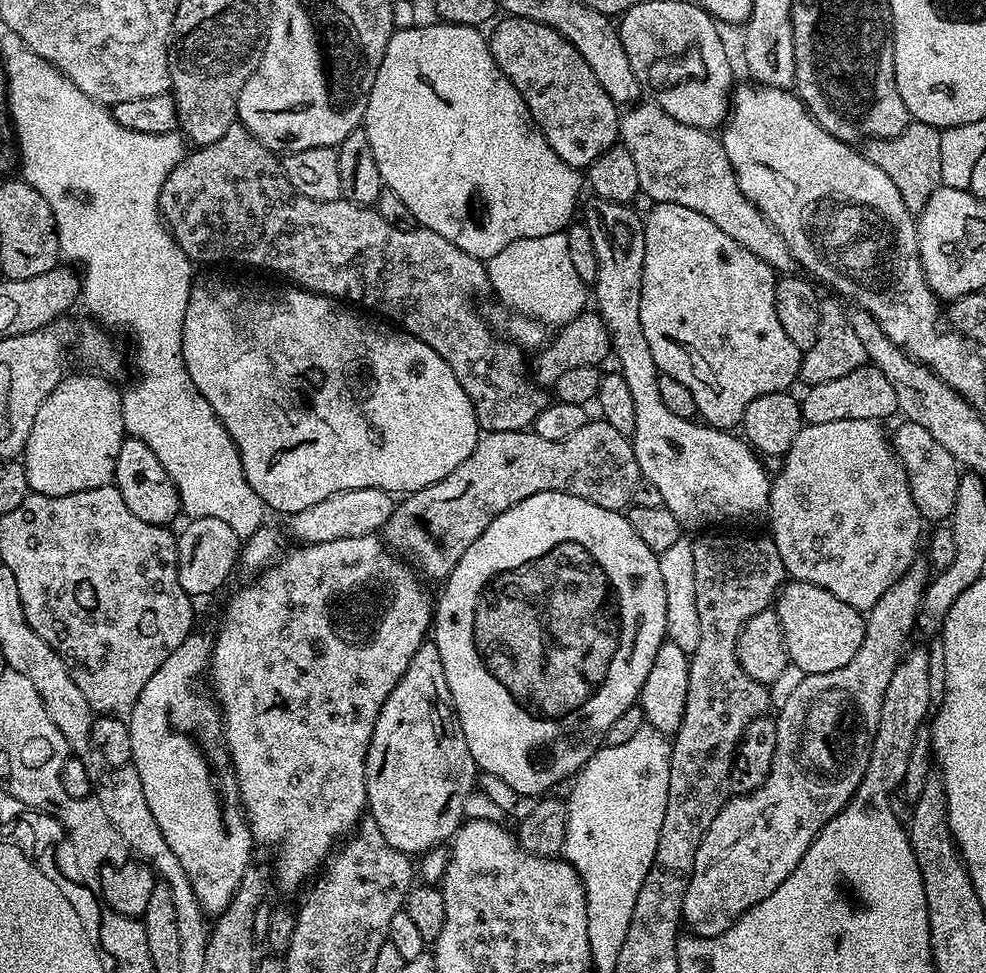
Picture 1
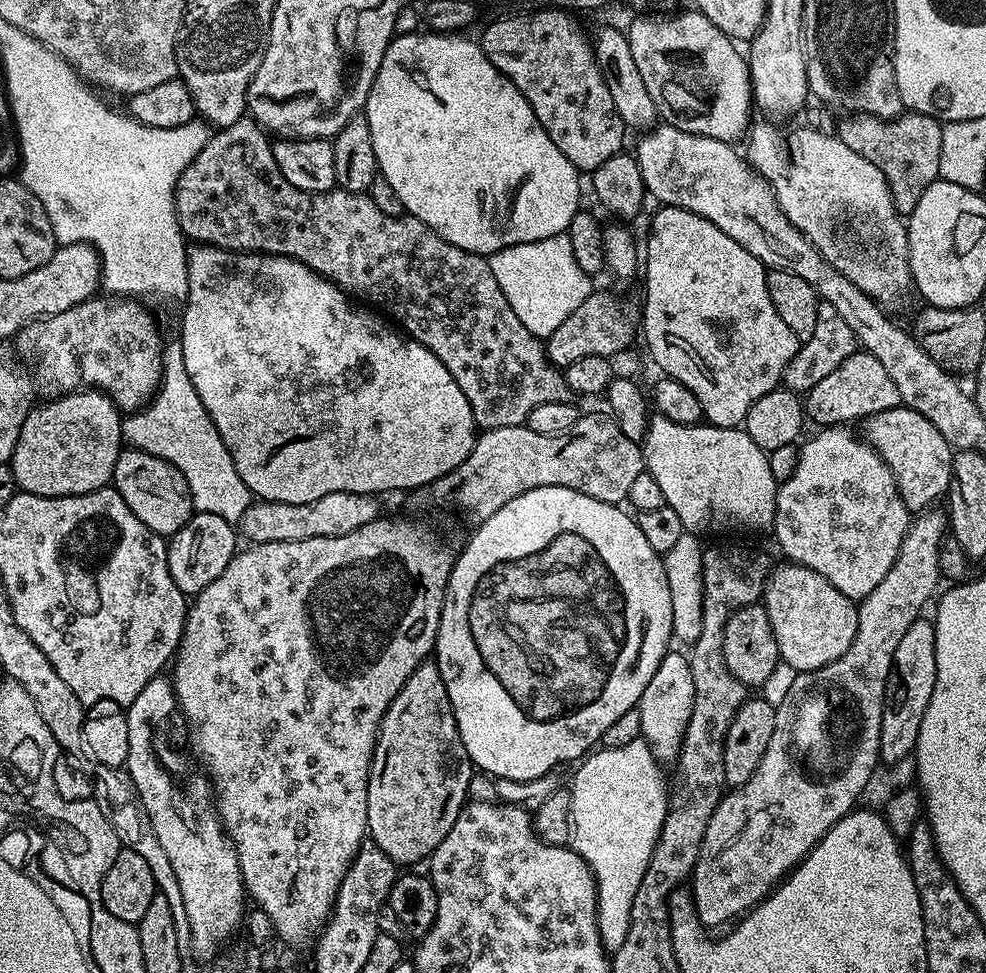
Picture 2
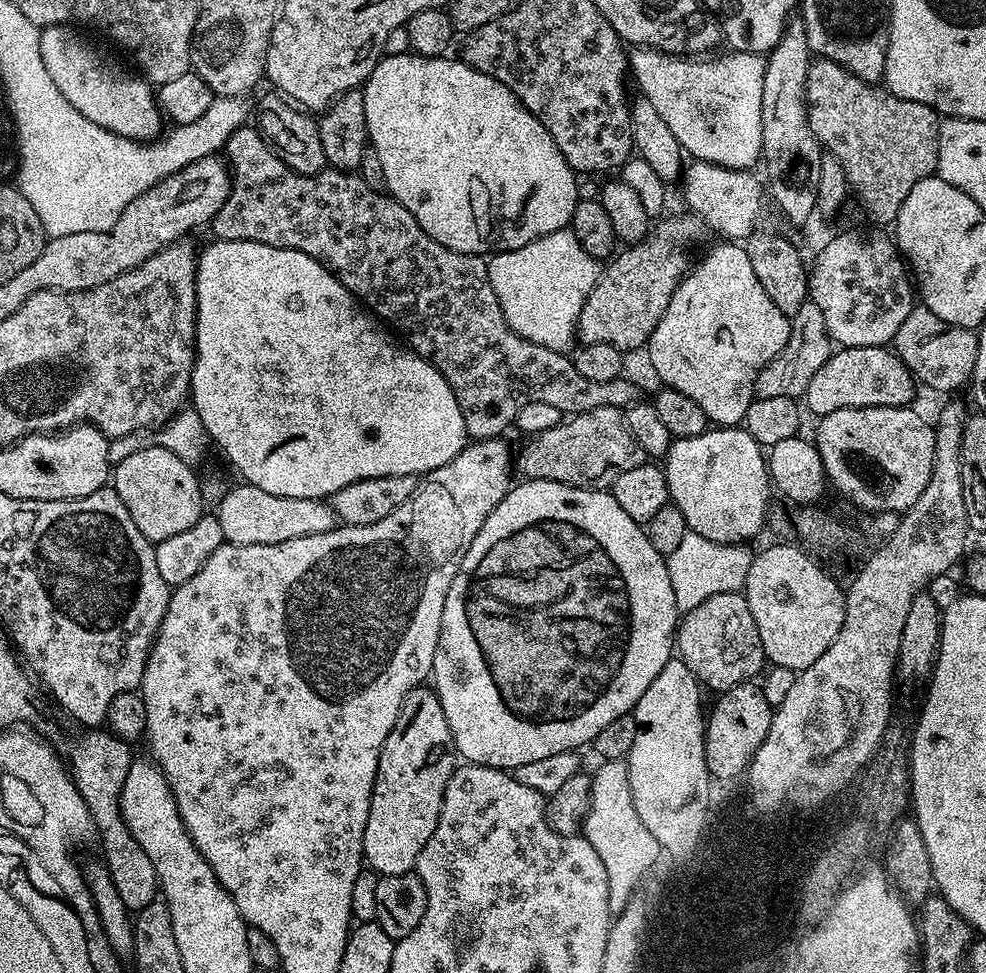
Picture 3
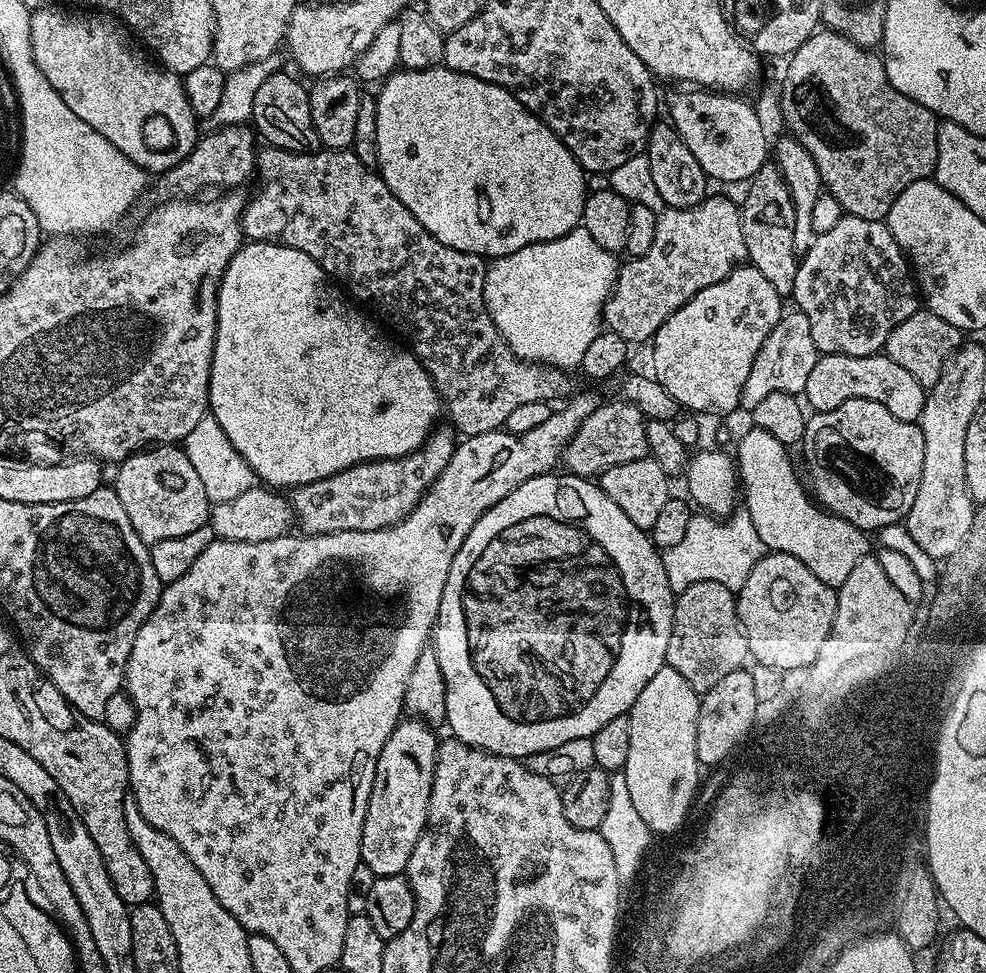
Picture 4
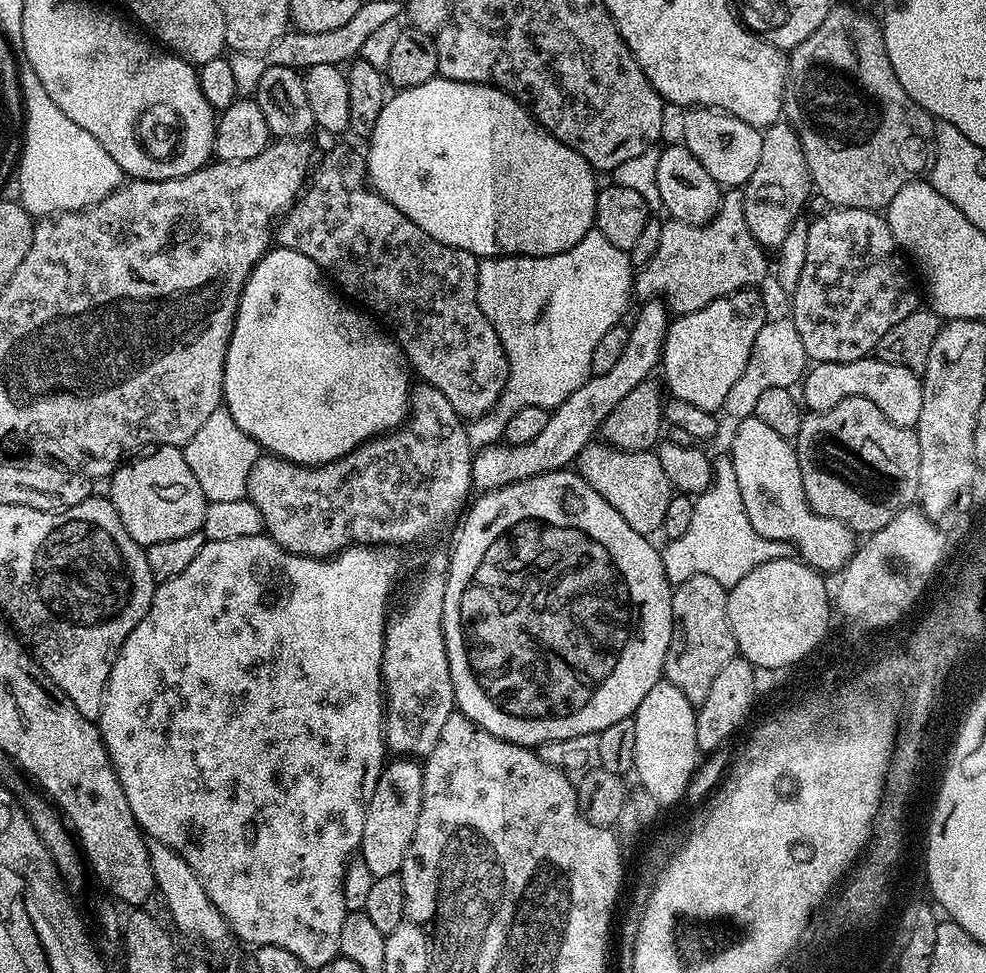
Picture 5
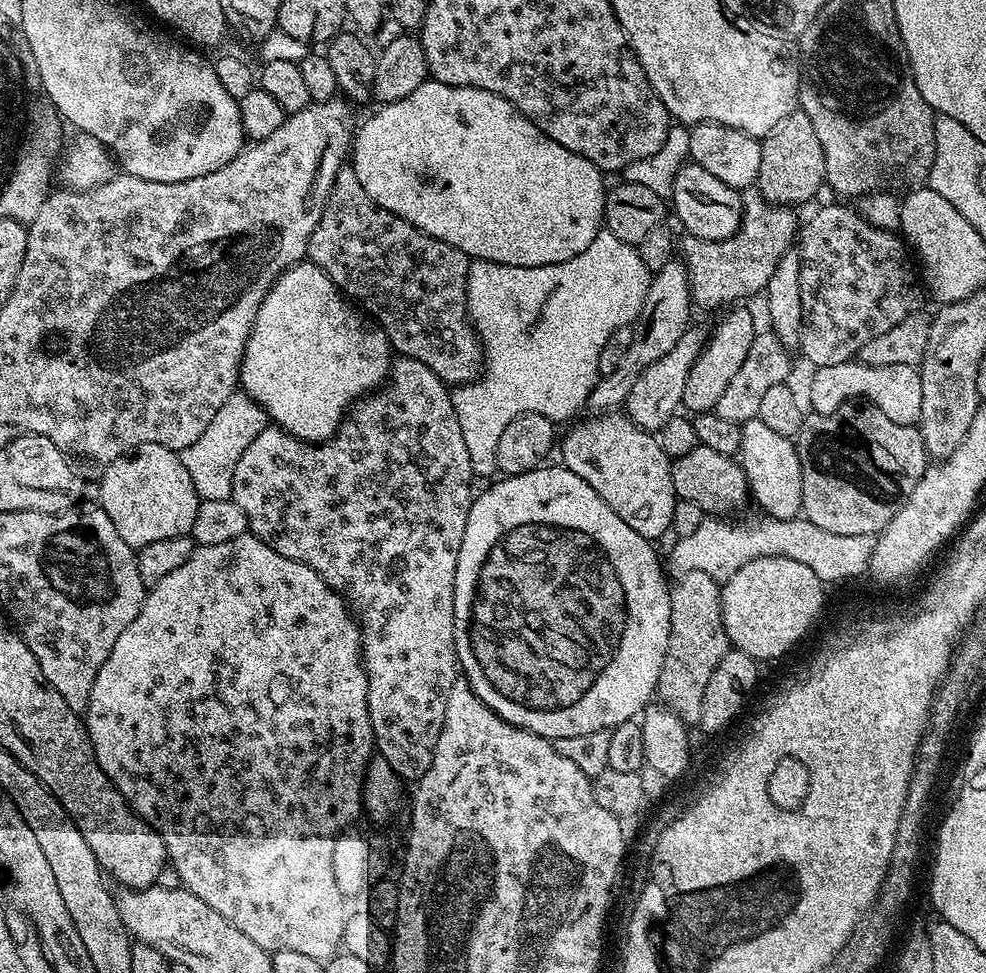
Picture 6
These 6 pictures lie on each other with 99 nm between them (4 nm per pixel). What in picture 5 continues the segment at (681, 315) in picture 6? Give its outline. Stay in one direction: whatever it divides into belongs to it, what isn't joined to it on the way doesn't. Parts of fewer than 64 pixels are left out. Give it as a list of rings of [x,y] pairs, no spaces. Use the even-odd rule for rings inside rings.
[[[659,299],[649,300],[639,305],[640,313],[636,321],[628,328],[628,341],[626,350],[622,350],[622,358],[606,374],[589,376],[588,380],[566,402],[562,402],[557,408],[551,409],[546,426],[534,438],[525,444],[509,444],[497,442],[488,448],[481,448],[472,457],[472,487],[476,490],[491,490],[504,488],[519,480],[525,480],[531,476],[541,476],[547,472],[559,472],[567,469],[580,455],[581,450],[587,444],[593,443],[592,436],[601,431],[604,420],[634,390],[634,386],[645,383],[652,371],[657,371],[664,354],[664,339],[668,333],[670,312]]]

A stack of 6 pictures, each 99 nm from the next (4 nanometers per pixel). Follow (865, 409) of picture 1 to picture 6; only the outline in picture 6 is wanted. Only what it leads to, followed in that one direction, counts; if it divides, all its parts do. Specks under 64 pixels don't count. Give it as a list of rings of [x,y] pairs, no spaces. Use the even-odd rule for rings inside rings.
[[[855,359],[838,362],[838,366],[812,368],[810,374],[812,377],[808,380],[806,404],[809,409],[812,407],[811,411],[815,415],[834,414],[834,410],[838,410],[843,404],[849,402],[867,402],[874,405],[878,410],[882,410],[882,414],[886,414],[886,418],[890,418],[890,422],[919,425],[920,415],[922,414],[922,378],[917,366],[866,366],[860,363],[859,359]]]

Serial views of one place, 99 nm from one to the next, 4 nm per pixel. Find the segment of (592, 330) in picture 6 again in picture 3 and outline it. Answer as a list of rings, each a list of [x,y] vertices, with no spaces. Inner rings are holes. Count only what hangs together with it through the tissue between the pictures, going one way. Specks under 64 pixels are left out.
[[[568,228],[546,234],[541,240],[531,240],[526,246],[518,246],[518,250],[495,253],[495,255],[488,260],[490,286],[494,286],[494,294],[498,294],[498,302],[502,306],[502,314],[506,314],[506,322],[523,340],[529,340],[538,346],[546,346],[547,348],[554,348],[557,350],[567,349],[567,344],[570,343],[571,340],[574,340],[574,337],[577,335],[579,312],[582,310],[583,304],[587,300],[587,296],[594,290],[596,281],[600,278],[601,271],[602,268],[598,261],[596,261],[593,256],[586,254],[586,250],[582,250],[578,238]]]

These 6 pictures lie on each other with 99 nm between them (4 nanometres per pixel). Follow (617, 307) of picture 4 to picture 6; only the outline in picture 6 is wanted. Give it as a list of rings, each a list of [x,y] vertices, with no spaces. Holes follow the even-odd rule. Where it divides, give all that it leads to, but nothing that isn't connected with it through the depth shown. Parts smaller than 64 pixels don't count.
[[[748,190],[742,196],[744,221],[740,231],[731,240],[699,240],[697,236],[685,235],[682,263],[688,270],[692,287],[692,303],[697,309],[720,308],[744,302],[747,296],[759,297],[778,266],[778,258],[797,243],[798,220],[791,207],[768,203],[758,190]]]

